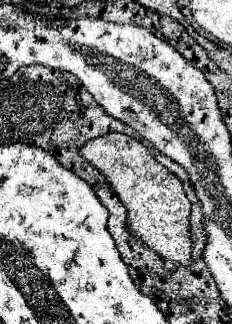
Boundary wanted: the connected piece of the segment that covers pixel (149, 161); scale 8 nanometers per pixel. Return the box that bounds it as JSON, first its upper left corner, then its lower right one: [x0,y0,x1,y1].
[80,143,190,271]

